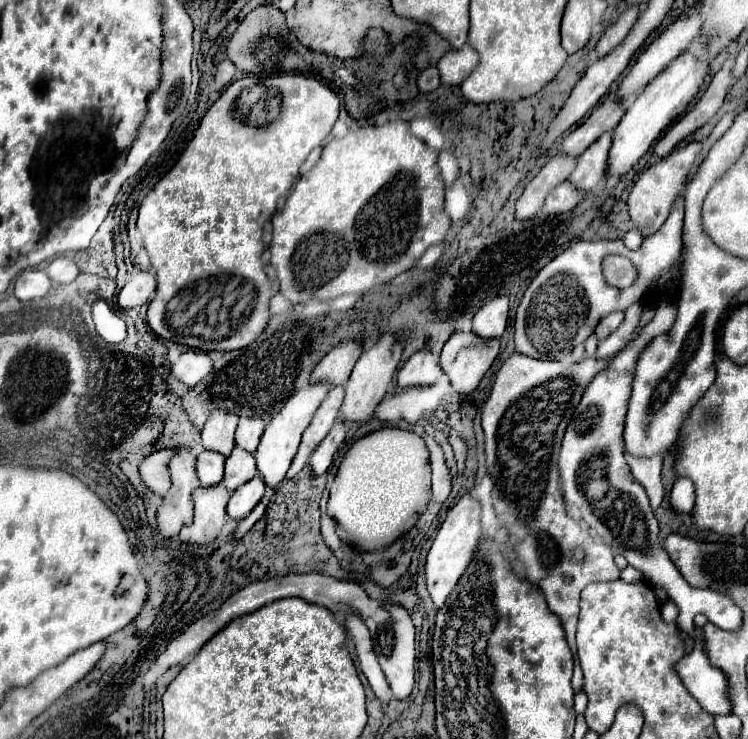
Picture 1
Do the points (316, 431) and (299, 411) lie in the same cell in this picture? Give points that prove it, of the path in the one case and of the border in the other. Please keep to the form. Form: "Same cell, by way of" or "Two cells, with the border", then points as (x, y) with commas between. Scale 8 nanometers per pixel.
Two cells, with the border (302, 437), (304, 431), (314, 418), (318, 407), (324, 402), (333, 386)

